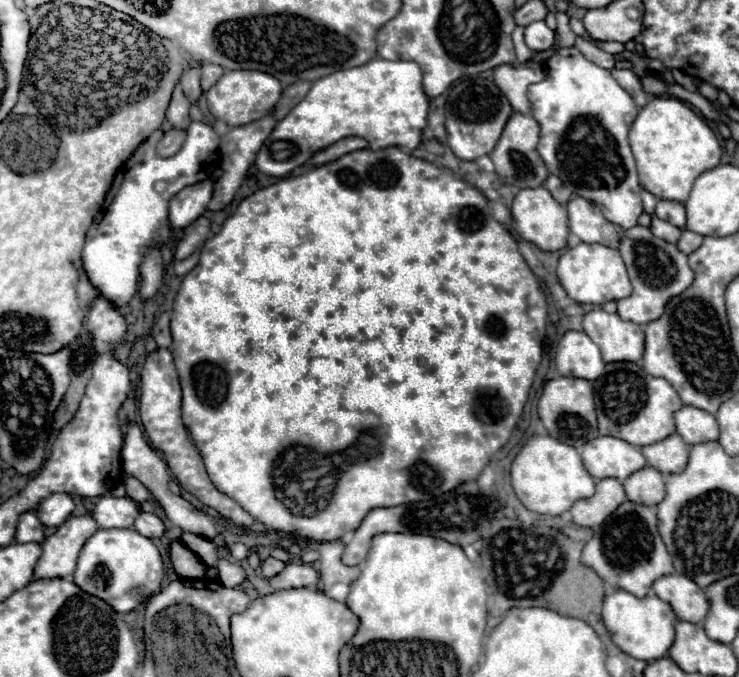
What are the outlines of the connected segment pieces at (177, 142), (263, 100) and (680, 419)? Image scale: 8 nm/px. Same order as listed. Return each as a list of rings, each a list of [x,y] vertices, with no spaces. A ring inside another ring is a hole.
[[[172,128],[172,130],[166,132],[164,138],[158,142],[158,148],[156,148],[158,156],[160,156],[160,158],[170,158],[170,156],[174,156],[174,154],[180,150],[180,146],[182,146],[184,140],[186,140],[186,132]]]
[[[228,70],[224,76],[208,90],[208,108],[216,120],[226,122],[228,126],[250,124],[252,120],[260,120],[260,116],[268,116],[282,96],[282,84],[268,76],[266,72],[252,70]]]
[[[684,406],[674,414],[676,430],[686,444],[702,444],[712,442],[720,434],[716,428],[716,418],[700,408]]]

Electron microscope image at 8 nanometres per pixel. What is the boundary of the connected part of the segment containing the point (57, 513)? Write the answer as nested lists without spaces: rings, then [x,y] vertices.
[[[52,494],[40,502],[38,518],[44,526],[58,528],[60,524],[64,524],[64,520],[68,520],[68,516],[72,516],[72,510],[74,502],[70,494]]]

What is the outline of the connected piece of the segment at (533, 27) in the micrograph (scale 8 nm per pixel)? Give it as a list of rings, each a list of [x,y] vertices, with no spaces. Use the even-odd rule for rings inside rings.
[[[544,20],[540,22],[532,22],[524,28],[524,38],[528,48],[540,52],[540,50],[548,50],[554,40],[556,40],[556,32],[552,28],[548,28],[548,24]]]

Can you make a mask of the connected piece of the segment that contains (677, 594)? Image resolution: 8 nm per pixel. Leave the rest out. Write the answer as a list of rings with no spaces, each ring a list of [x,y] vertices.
[[[668,574],[654,582],[654,594],[668,602],[676,612],[678,620],[700,624],[708,614],[708,600],[704,590],[690,578],[680,574]]]

